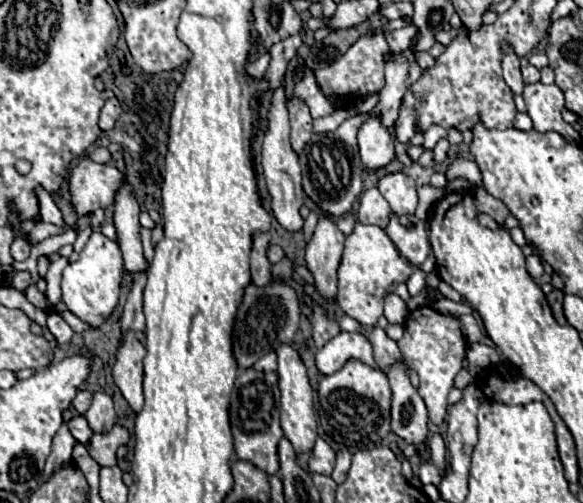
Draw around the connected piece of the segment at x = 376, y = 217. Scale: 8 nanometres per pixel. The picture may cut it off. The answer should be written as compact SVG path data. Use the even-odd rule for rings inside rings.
M369 188L363 192L357 216L361 224L375 224L385 228L389 222L389 214L391 214L389 202L383 198L383 194L377 188Z

